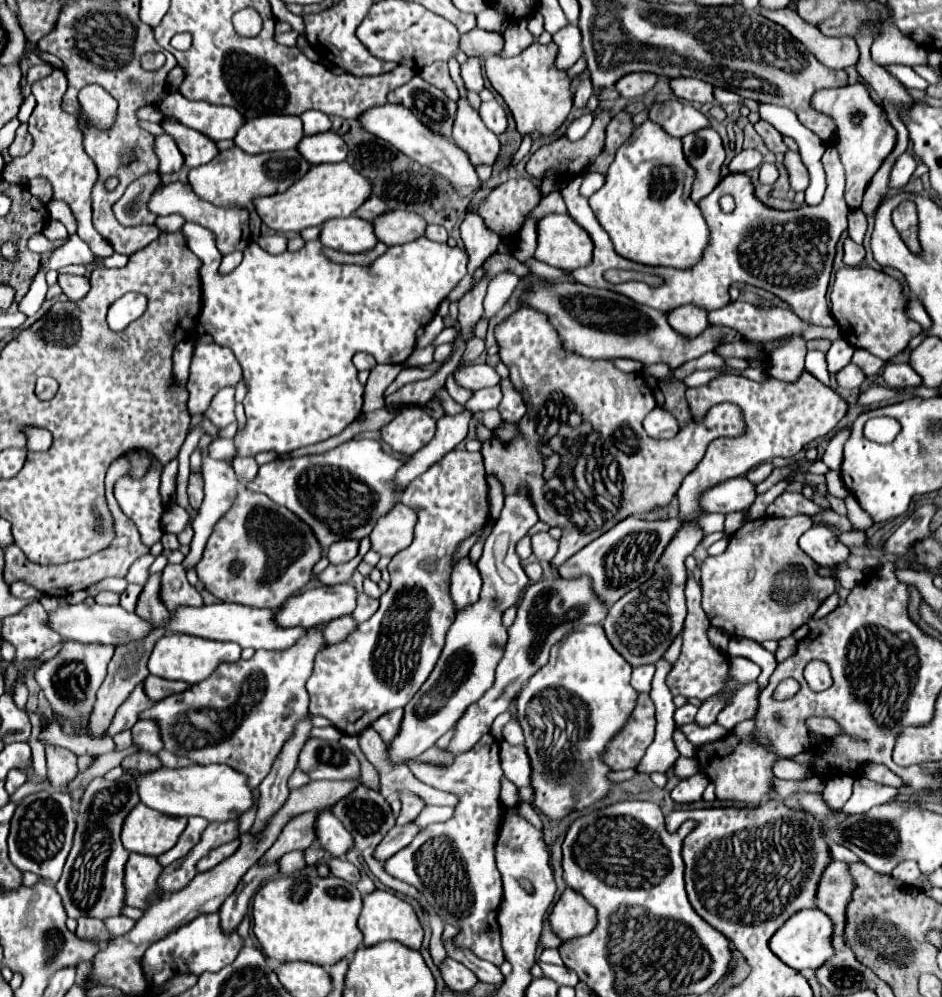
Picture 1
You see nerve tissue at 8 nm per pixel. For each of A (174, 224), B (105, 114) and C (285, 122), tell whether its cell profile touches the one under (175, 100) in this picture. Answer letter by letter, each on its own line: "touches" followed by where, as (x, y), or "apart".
A: apart
B: apart
C: touches (238, 129)

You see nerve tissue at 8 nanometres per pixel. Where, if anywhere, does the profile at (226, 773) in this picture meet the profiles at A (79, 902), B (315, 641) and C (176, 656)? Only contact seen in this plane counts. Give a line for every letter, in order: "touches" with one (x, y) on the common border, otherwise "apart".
A: touches (135, 786)
B: touches (227, 766)
C: apart

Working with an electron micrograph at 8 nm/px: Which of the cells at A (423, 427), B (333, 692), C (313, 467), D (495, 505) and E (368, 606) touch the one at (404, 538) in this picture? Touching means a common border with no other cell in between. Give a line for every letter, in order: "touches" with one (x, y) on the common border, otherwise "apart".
A: apart
B: touches (414, 526)
C: touches (382, 516)
D: apart
E: apart

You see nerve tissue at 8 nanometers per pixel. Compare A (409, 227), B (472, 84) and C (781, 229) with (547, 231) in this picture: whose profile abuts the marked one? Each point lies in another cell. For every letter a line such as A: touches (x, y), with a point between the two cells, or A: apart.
A: apart
B: apart
C: touches (589, 238)

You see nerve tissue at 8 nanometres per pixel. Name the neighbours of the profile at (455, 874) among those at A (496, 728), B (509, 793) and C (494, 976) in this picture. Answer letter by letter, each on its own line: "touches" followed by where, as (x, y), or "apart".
A: touches (494, 736)
B: touches (500, 794)
C: touches (475, 954)

